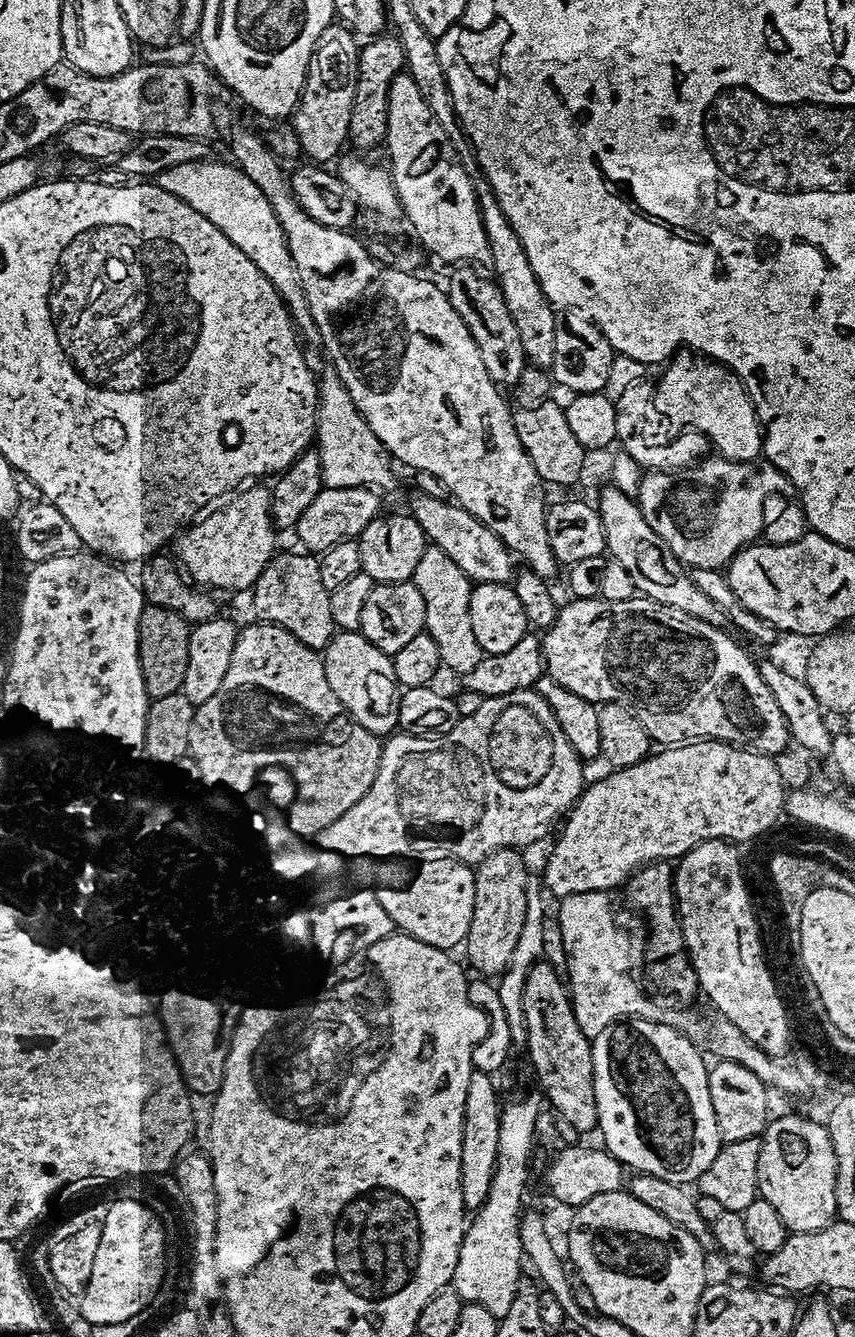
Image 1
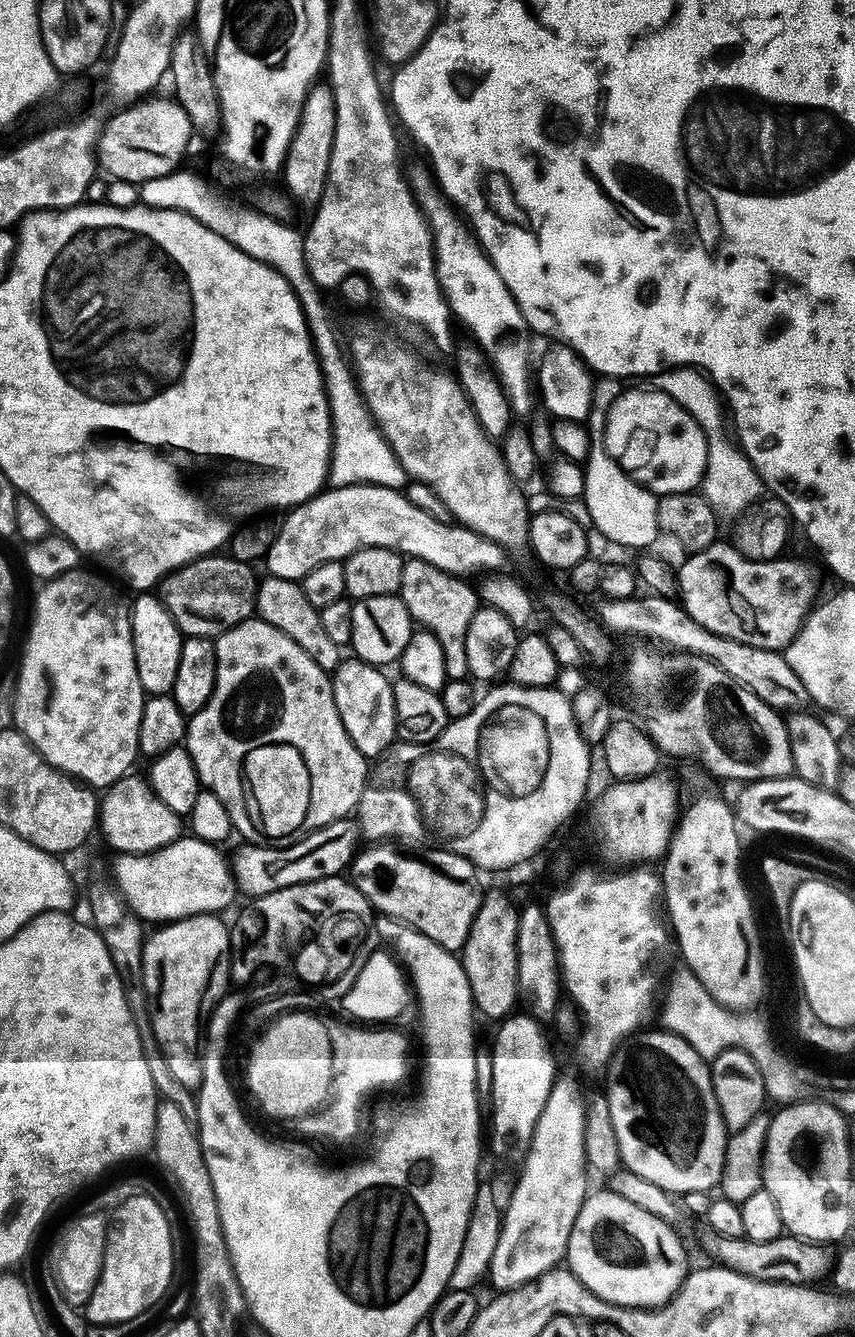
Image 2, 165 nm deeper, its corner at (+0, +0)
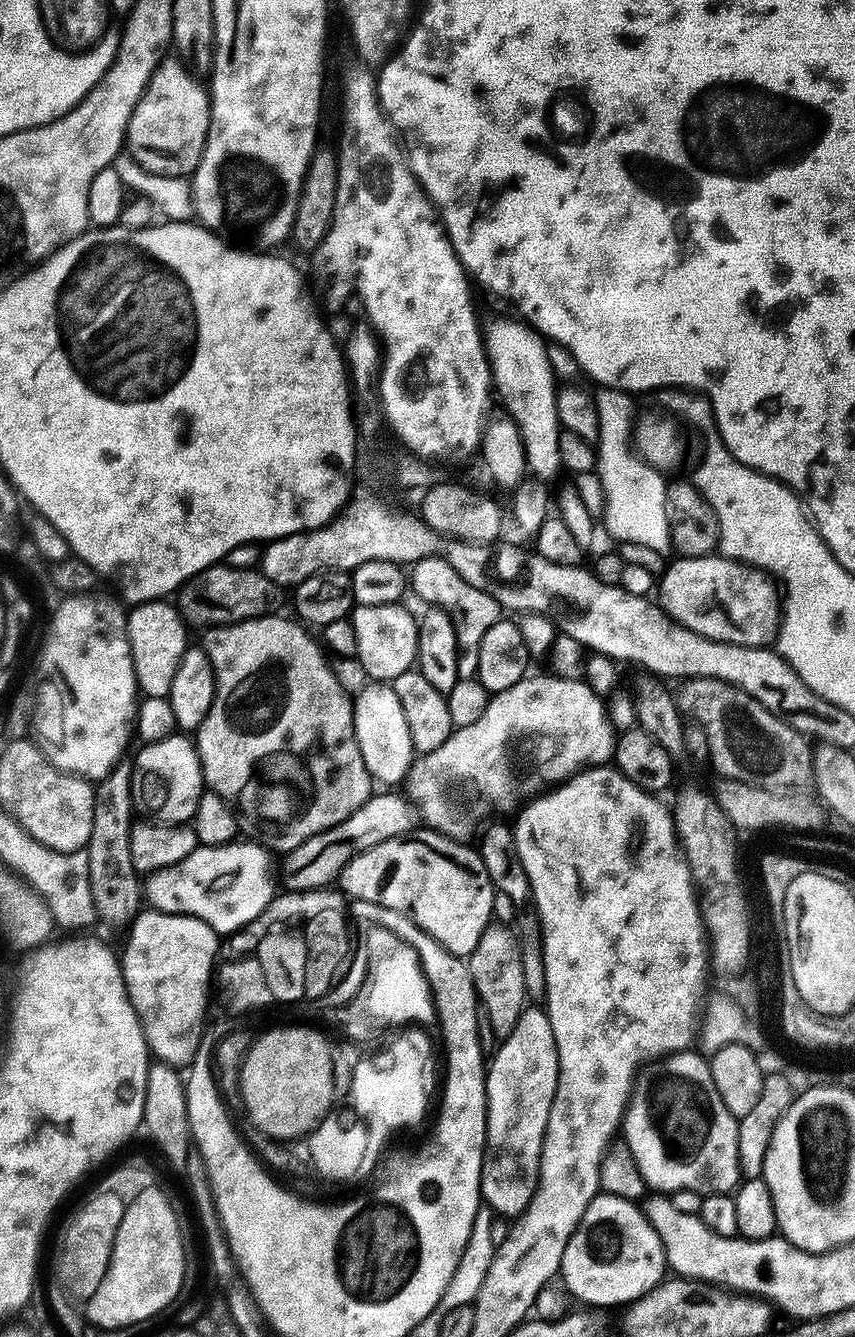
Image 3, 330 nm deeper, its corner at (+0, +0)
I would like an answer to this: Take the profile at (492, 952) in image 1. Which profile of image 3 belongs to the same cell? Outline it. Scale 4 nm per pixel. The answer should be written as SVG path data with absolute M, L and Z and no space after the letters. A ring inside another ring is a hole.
M489 923L478 946L474 946L471 956L467 957L466 963L483 1008L482 1016L486 1021L487 1031L489 1028L496 1035L497 1041L506 1039L526 1007L521 937L507 924Z

